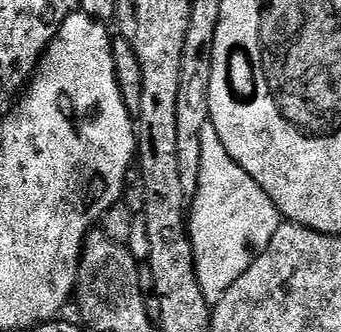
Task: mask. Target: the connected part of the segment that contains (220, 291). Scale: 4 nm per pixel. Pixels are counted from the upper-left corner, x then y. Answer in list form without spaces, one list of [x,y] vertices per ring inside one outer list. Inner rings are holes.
[[[211,123],[206,125],[201,136],[201,170],[196,190],[191,197],[187,228],[189,242],[193,244],[193,267],[197,271],[199,287],[209,302],[216,303],[219,299],[223,299],[227,287],[231,287],[231,283],[235,283],[235,279],[239,279],[239,275],[243,275],[243,271],[251,267],[257,254],[264,251],[267,243],[271,243],[275,231],[282,224],[283,218],[277,212],[273,200],[265,194],[263,187],[259,187],[259,183],[255,183],[255,179],[251,179],[251,175],[247,175],[247,171],[243,171],[243,167],[227,153],[227,147],[223,145],[223,139],[217,134],[215,127]]]

